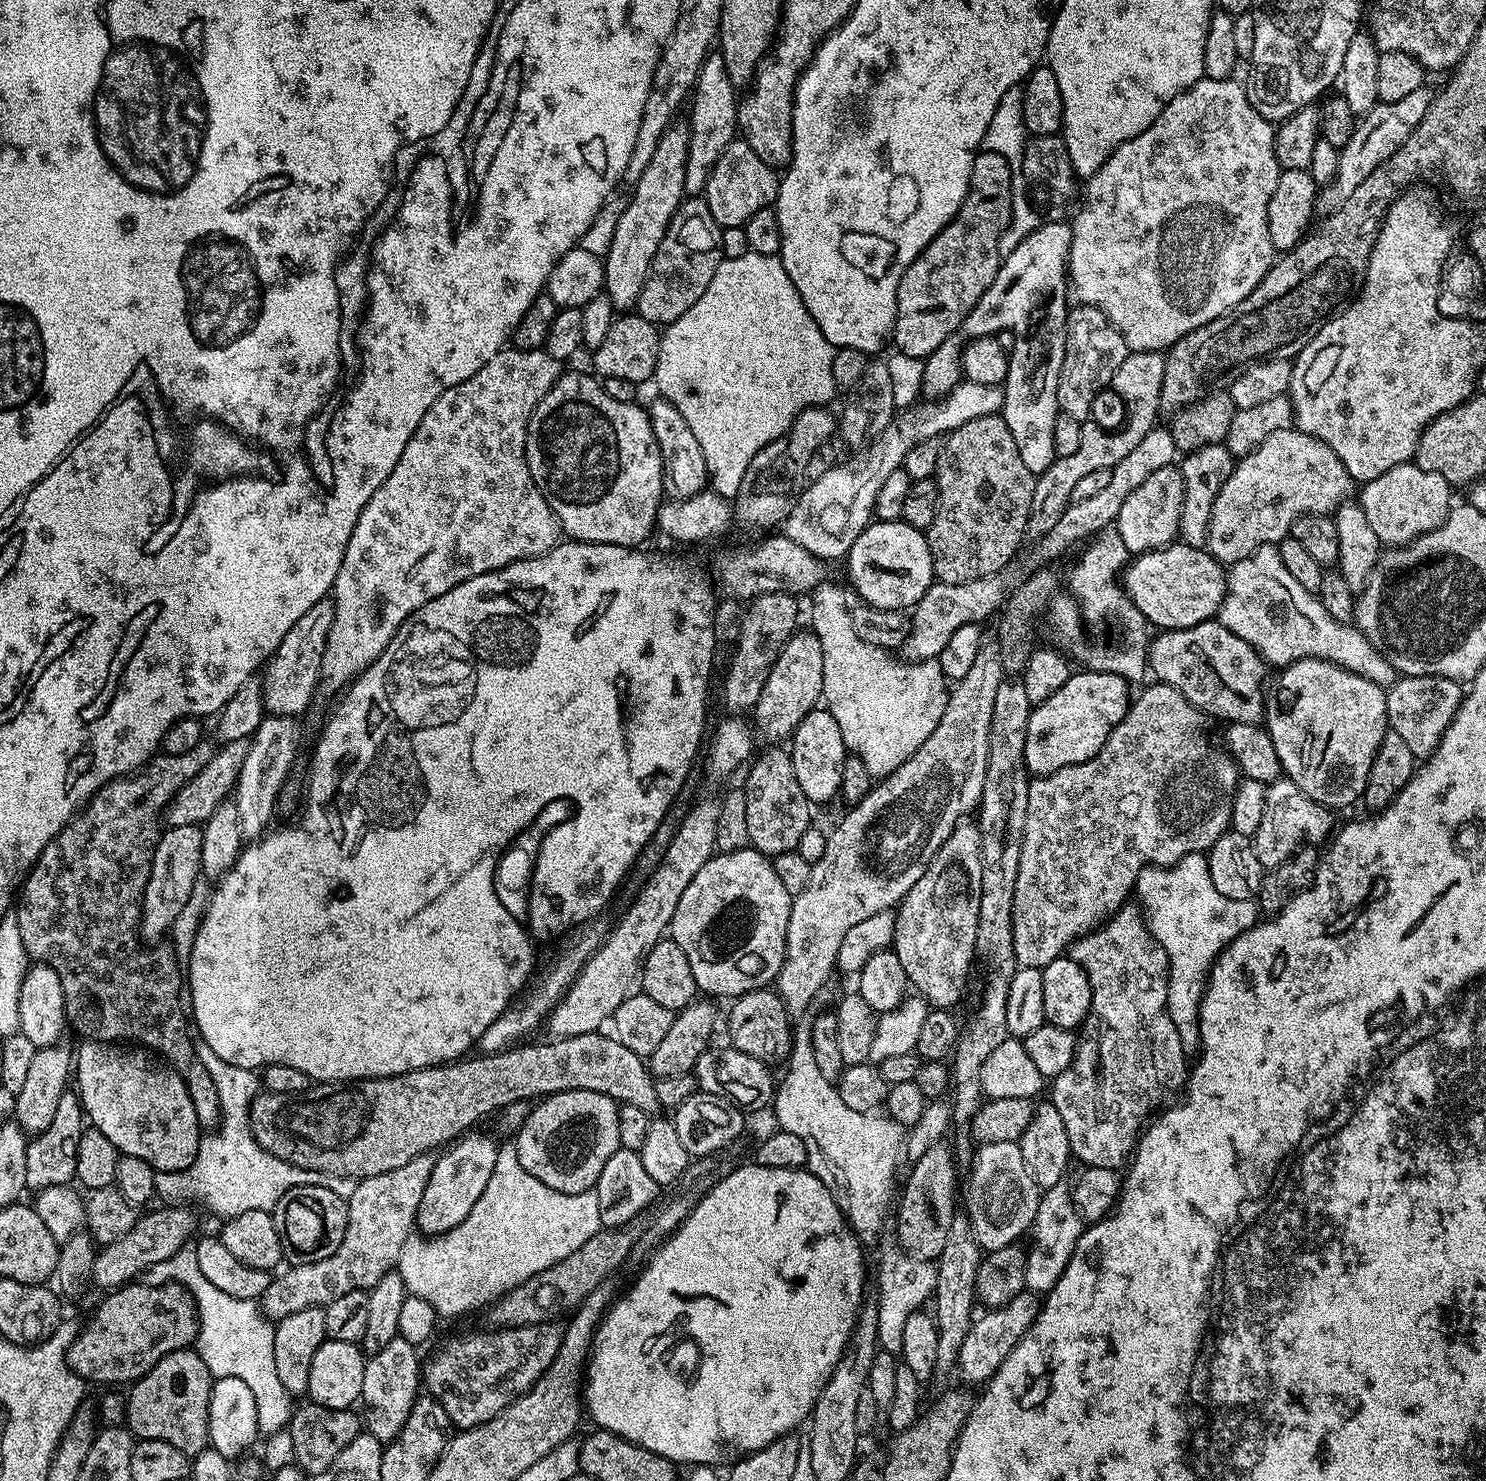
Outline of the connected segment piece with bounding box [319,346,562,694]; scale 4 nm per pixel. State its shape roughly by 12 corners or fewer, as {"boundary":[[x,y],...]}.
{"boundary":[[508,346],[422,414],[350,534],[319,687],[426,602],[561,543]]}

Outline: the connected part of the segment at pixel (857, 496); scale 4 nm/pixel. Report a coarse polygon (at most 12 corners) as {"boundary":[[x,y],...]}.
{"boundary":[[964,380],[897,411],[853,460],[805,487],[783,535],[843,561],[878,490],[921,440],[1003,407],[1001,385]]}

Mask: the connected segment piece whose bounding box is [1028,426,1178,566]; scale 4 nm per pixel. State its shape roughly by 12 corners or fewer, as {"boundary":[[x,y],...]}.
{"boundary":[[1152,428],[1110,469],[1099,494],[1073,500],[1031,545],[1051,565],[1115,524],[1126,498],[1177,456],[1171,431]]}

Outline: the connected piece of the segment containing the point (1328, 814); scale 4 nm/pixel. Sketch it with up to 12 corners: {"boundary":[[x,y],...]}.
{"boundary":[[1271,781],[1250,837],[1261,869],[1323,845],[1333,809]]}

